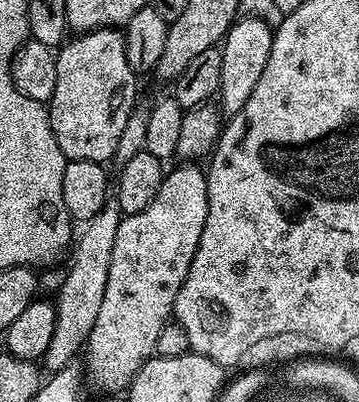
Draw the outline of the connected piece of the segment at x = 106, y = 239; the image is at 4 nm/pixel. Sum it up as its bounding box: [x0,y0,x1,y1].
[43,203,122,374]

